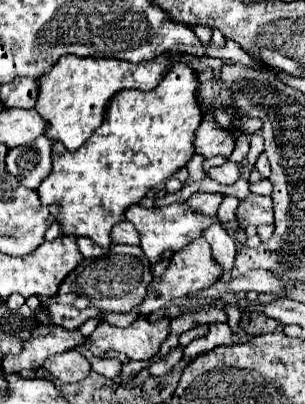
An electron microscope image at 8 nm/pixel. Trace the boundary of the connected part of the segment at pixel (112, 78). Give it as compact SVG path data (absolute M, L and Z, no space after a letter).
M64 55L60 61L38 79L40 91L36 101L36 111L44 117L46 137L52 141L62 141L68 149L78 149L88 141L88 137L100 127L104 119L106 105L110 97L122 89L152 89L160 79L150 79L148 83L138 83L134 79L138 65L118 59L94 59L94 57L76 57Z

